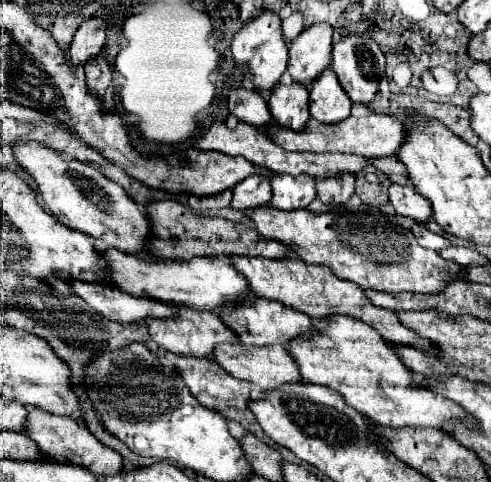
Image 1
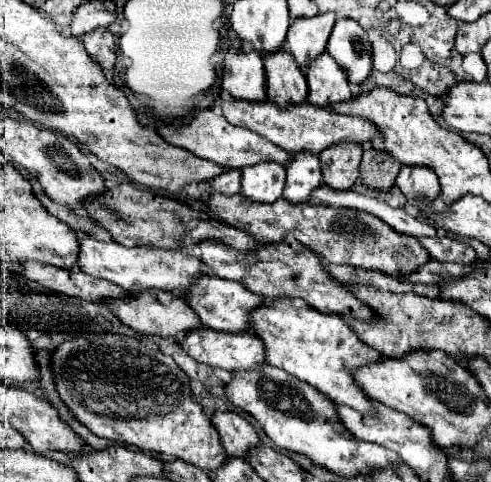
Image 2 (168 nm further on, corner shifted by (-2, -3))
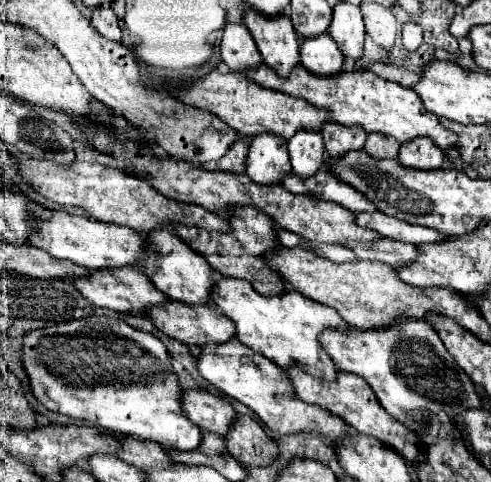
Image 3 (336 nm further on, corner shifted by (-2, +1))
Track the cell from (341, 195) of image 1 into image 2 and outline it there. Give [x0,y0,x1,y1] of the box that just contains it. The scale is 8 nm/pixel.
[320,142,362,190]

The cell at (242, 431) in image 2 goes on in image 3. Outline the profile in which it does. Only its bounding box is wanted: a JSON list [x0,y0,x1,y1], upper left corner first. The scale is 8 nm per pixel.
[180,390,236,436]

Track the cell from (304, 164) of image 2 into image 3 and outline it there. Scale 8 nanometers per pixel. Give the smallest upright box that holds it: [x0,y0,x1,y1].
[288,130,324,178]

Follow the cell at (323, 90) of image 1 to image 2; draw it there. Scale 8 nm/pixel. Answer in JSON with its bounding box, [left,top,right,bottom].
[306,54,352,108]

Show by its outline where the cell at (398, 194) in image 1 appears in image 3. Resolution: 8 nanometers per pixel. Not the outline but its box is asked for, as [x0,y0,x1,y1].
[398,136,444,170]

